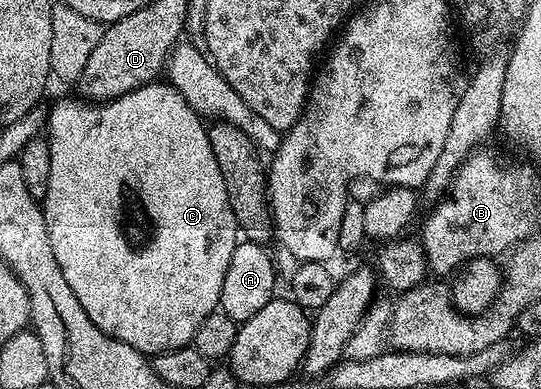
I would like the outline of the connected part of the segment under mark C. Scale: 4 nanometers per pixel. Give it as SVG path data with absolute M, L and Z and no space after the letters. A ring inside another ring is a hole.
M163 80L150 82L148 86L137 88L111 102L92 104L90 101L75 98L67 98L55 107L52 105L45 127L52 163L49 169L48 192L41 205L45 224L49 228L49 240L53 244L53 256L57 256L57 264L61 264L61 272L65 272L65 281L69 288L73 288L73 296L81 300L85 316L89 316L89 320L93 320L93 324L97 324L101 332L148 356L190 346L191 337L195 335L197 328L201 328L201 320L219 309L221 284L225 281L225 271L229 269L229 256L233 256L233 248L240 237L233 208L229 208L229 196L225 193L225 180L221 180L221 168L217 168L217 156L213 156L213 148L209 148L204 119L190 107L181 92Z

